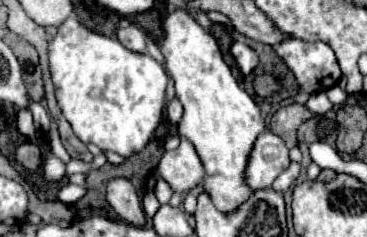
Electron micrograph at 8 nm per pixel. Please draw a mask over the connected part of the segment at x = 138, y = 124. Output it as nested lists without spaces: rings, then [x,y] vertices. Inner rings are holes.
[[[74,16],[62,22],[56,38],[48,46],[48,54],[58,106],[82,142],[92,142],[100,150],[112,150],[126,158],[140,152],[150,142],[152,132],[162,120],[162,110],[166,104],[168,76],[160,62],[156,62],[150,54],[138,54],[124,48],[116,38],[86,30]]]

